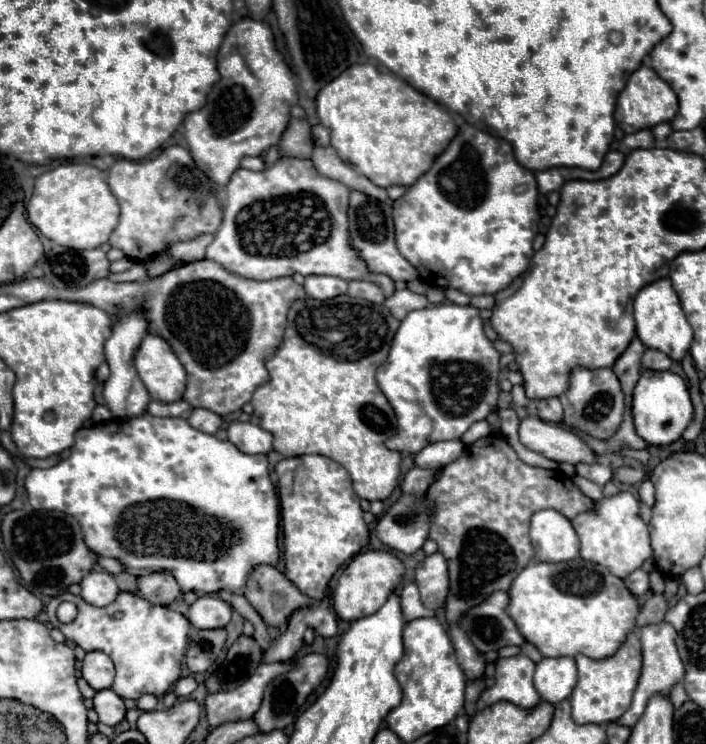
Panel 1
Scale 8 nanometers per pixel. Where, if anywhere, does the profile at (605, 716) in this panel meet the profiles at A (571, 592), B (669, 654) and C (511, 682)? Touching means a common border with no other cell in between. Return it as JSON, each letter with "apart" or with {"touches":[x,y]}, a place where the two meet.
{"A":{"touches":[609,655]},"B":{"touches":[637,677]},"C":"apart"}

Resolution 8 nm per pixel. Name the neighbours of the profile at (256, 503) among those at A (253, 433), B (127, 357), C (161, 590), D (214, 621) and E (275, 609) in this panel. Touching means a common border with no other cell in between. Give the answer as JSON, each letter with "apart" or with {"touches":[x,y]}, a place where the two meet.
{"A":{"touches":[244,451]},"B":{"touches":[129,419]},"C":{"touches":[168,573]},"D":{"touches":[208,594]},"E":{"touches":[251,571]}}

